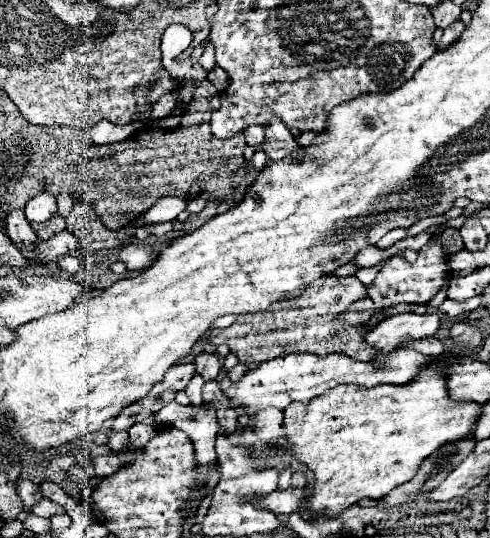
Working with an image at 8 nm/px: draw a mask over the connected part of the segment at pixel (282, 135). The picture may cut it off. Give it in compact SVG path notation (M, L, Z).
M270 118L270 122L266 122L266 134L264 134L264 142L260 146L266 156L270 160L280 160L286 156L298 156L302 154L302 146L294 140L294 136L290 134L290 130L286 128L286 124L280 118Z

